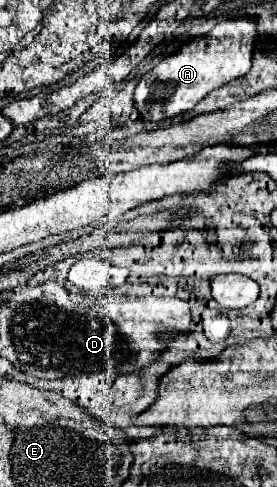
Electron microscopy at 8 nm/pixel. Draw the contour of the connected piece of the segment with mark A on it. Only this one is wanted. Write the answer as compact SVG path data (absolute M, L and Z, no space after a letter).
M253 17L235 19L235 37L219 37L211 47L189 41L175 53L159 61L137 85L133 101L139 111L139 117L147 123L161 123L173 119L175 115L191 111L209 91L223 87L225 83L239 79L249 73L251 57L255 53L255 29L257 23Z

